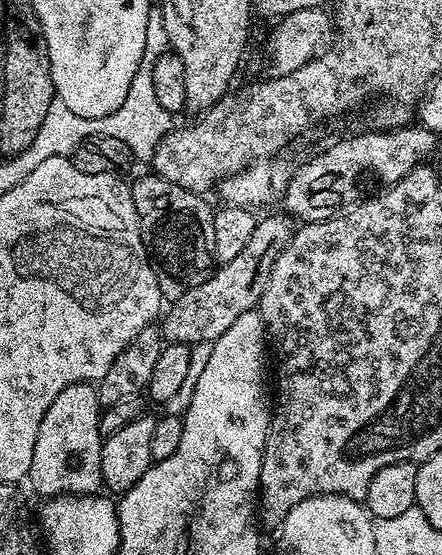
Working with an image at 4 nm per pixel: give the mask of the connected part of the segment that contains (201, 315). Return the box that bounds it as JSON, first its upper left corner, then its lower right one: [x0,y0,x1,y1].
[160,214,296,344]

